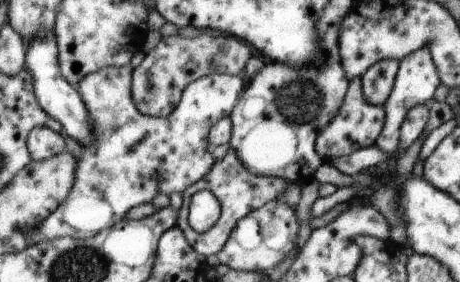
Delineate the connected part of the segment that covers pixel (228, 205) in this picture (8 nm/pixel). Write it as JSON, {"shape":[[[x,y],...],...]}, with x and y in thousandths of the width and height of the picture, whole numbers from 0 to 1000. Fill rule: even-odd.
{"shape":[[[502,518],[493,550],[485,564],[467,571],[467,585],[459,592],[459,606],[446,628],[439,628],[428,649],[420,649],[396,688],[396,730],[389,748],[387,801],[398,816],[407,848],[424,876],[424,890],[433,904],[454,911],[467,904],[485,883],[485,869],[498,855],[500,833],[517,791],[535,773],[550,745],[576,734],[580,720],[602,713],[607,699],[615,699],[620,663],[628,663],[633,649],[624,635],[602,631],[598,624],[554,621],[537,589],[520,564],[515,535]],[[437,674],[454,674],[463,681],[467,699],[476,702],[483,727],[480,777],[454,812],[454,819],[433,826],[413,791],[413,727],[422,691]]]}

